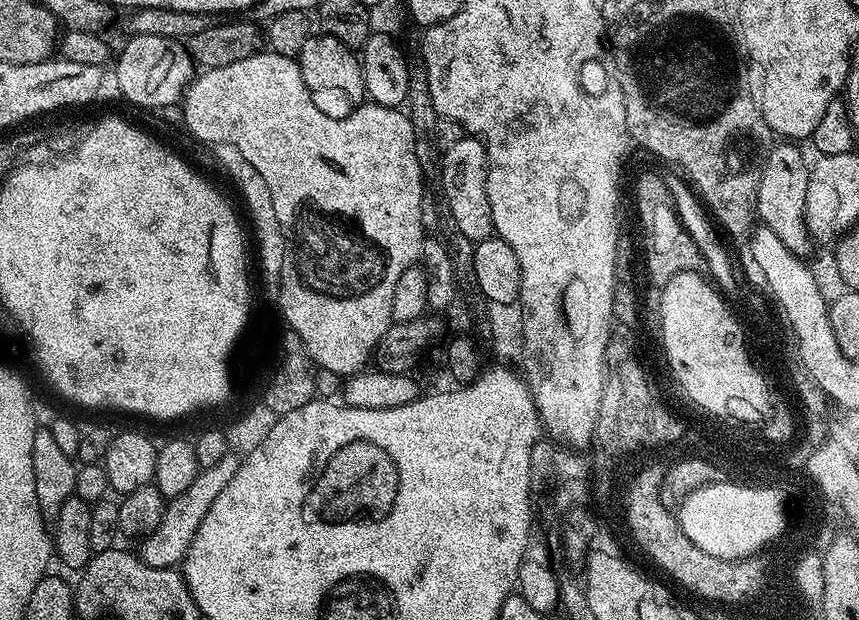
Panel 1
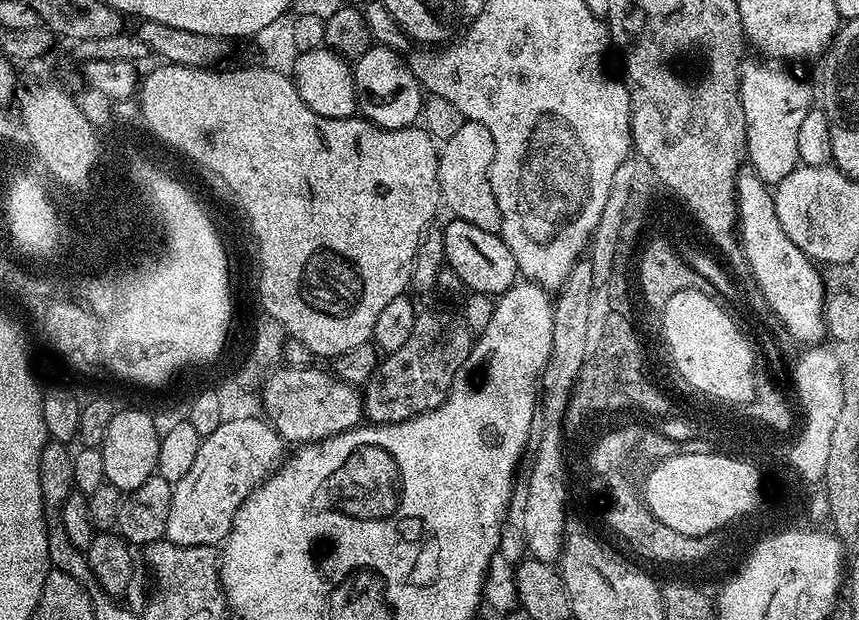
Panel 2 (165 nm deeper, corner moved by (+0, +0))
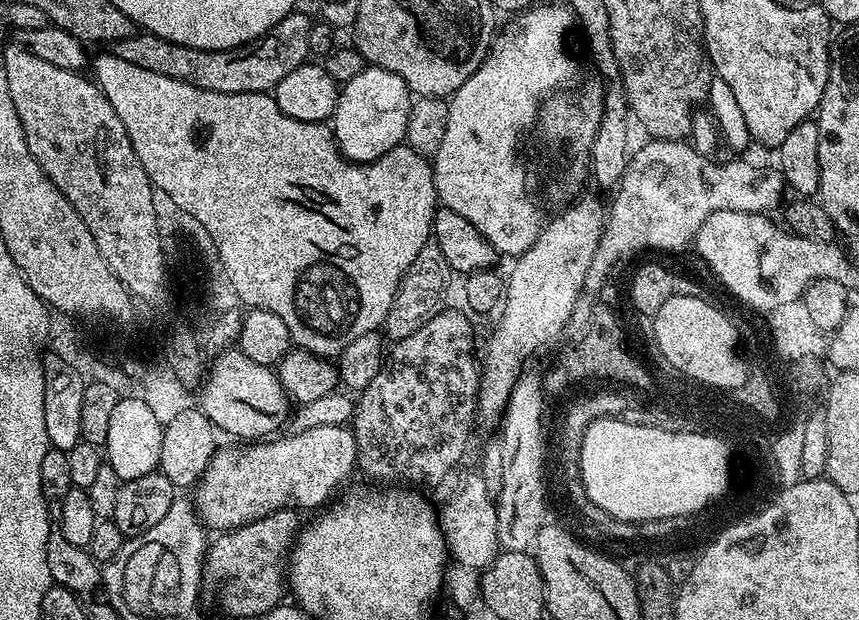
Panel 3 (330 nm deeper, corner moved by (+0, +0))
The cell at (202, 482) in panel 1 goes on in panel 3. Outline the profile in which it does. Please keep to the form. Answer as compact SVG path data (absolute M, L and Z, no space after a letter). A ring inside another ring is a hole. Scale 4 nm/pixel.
M319 424L313 428L301 428L291 434L293 436L285 440L268 438L263 442L240 446L244 448L217 447L200 483L194 488L194 507L205 529L240 528L251 520L283 508L319 509L349 483L347 480L351 478L352 471L355 473L358 468L356 436L351 427Z

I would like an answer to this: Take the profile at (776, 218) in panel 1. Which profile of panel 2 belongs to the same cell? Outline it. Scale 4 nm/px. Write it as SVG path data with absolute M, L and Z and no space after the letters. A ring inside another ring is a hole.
M745 59L740 65L740 97L746 114L746 160L758 178L775 186L800 164L798 126L814 106L814 100L812 88L806 81L799 80L779 63L760 60Z

